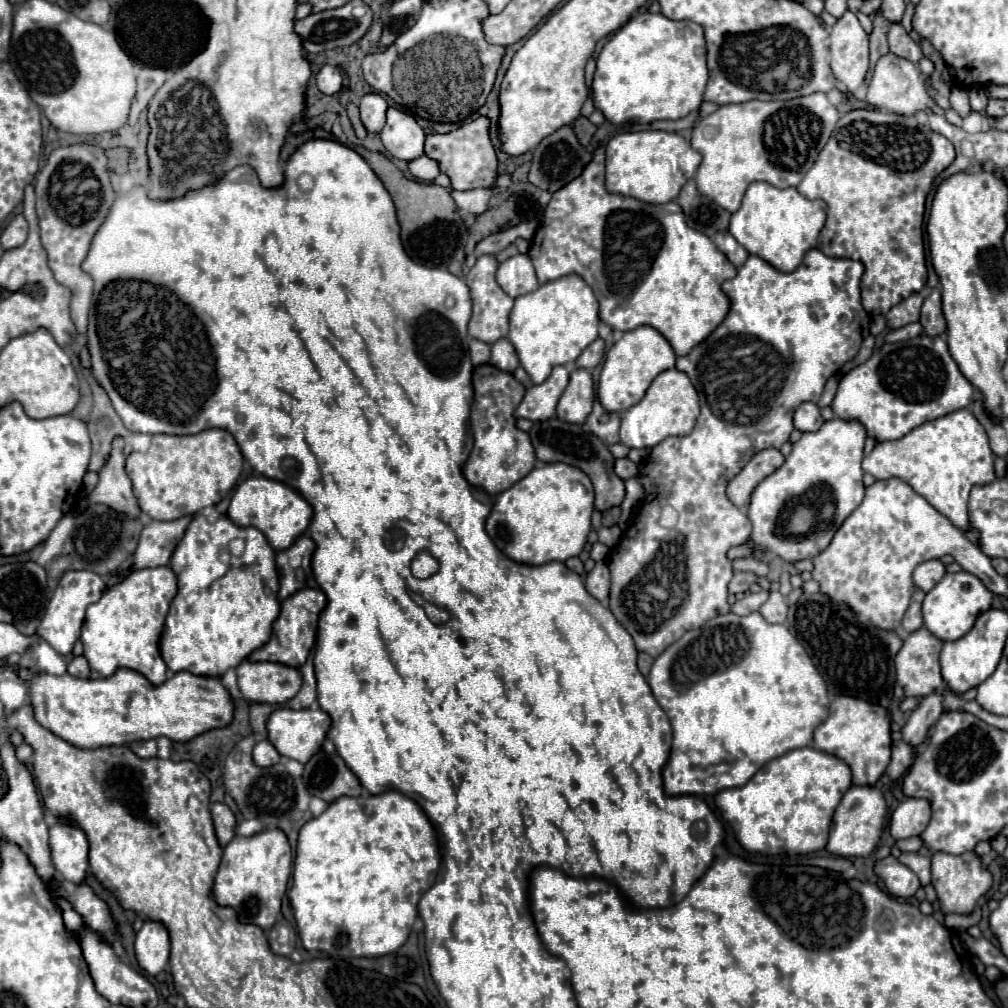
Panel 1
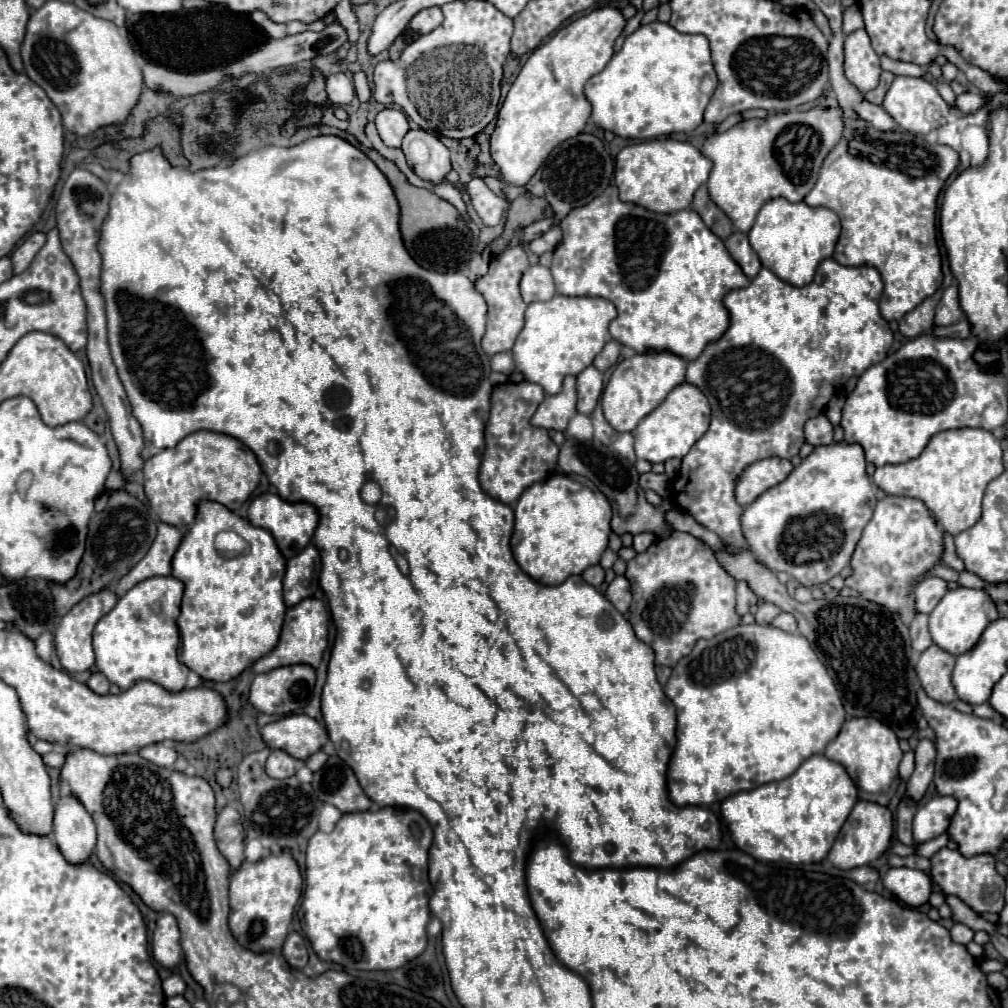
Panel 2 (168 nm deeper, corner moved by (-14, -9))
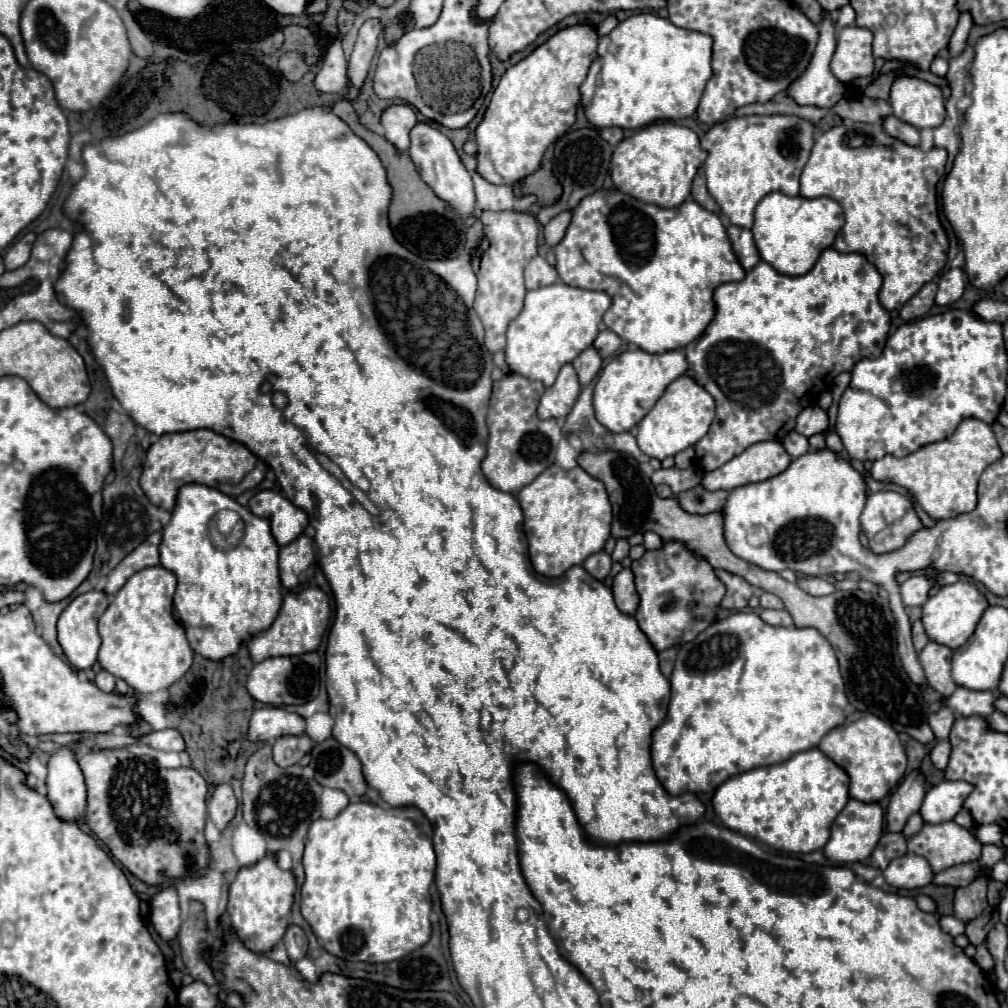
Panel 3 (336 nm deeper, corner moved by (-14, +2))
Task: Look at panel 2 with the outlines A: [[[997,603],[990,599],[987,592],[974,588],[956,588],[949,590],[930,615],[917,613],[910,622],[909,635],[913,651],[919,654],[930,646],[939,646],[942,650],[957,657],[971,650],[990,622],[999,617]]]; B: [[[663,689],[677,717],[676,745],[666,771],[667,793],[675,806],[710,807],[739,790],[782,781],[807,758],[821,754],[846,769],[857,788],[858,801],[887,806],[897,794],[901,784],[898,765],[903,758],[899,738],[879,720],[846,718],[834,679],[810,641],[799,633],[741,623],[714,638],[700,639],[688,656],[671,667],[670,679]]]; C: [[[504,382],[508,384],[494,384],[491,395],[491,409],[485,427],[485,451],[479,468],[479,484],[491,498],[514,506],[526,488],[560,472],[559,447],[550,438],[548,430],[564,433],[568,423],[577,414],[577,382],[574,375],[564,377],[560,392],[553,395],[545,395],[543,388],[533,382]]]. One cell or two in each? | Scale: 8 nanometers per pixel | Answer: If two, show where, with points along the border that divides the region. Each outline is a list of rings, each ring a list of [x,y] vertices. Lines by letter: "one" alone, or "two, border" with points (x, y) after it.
A: two, border (929, 615), (928, 630), (933, 644)
B: two, border (846, 718), (837, 734), (825, 746), (824, 753)
C: two, border (545, 395), (530, 416), (530, 422), (534, 426), (547, 430)

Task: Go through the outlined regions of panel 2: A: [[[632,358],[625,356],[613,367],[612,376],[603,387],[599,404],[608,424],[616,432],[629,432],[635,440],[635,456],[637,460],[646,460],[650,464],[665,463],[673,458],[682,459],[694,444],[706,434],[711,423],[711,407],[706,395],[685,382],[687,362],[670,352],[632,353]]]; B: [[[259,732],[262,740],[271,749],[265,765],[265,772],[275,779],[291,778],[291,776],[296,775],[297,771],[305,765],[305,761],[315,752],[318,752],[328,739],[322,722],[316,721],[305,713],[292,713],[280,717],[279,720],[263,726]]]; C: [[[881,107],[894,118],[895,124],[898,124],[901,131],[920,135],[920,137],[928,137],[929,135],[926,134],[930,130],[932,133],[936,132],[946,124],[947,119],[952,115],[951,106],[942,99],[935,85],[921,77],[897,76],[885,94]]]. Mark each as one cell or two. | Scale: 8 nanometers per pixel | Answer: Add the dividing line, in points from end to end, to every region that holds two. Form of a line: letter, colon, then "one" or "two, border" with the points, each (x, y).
A: two, border (684, 382), (677, 385), (634, 428), (632, 433)
B: two, border (271, 749), (284, 749), (291, 755), (304, 761)
C: one

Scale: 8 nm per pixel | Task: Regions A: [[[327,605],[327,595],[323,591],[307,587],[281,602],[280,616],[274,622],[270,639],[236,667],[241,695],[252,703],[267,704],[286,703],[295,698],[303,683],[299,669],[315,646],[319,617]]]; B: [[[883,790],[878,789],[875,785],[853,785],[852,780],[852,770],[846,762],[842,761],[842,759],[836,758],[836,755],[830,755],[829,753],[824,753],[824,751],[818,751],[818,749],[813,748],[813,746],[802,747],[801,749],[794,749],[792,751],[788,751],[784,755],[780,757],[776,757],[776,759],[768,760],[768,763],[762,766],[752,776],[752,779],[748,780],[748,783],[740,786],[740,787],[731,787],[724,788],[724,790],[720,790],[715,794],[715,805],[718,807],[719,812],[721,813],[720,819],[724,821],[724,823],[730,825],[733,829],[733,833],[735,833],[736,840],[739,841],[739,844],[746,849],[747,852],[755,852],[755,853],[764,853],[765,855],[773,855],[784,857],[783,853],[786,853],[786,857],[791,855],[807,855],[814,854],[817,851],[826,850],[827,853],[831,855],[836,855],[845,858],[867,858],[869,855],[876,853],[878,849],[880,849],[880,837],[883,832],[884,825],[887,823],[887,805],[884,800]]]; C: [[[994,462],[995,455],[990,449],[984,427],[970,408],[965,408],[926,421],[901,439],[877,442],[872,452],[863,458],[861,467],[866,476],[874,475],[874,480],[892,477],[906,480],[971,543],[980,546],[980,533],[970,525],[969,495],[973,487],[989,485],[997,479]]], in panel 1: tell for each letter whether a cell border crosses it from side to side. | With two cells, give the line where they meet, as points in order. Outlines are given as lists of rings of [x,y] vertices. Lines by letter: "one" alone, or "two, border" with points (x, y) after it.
A: two, border (247, 658), (255, 661), (281, 662), (287, 666), (294, 666), (298, 670)
B: two, border (853, 785), (841, 797), (834, 810), (825, 849)
C: one

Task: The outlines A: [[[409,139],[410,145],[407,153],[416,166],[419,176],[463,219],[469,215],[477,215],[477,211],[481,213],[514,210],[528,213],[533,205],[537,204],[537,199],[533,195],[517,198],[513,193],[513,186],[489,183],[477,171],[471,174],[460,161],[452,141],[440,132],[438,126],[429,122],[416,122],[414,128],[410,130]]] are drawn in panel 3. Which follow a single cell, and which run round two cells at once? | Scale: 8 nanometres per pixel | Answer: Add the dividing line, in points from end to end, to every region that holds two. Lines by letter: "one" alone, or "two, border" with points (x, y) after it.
A: two, border (471, 174), (470, 178), (476, 211)

